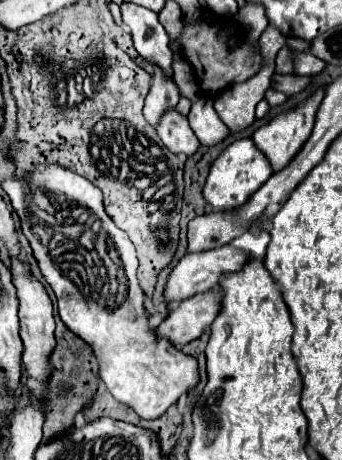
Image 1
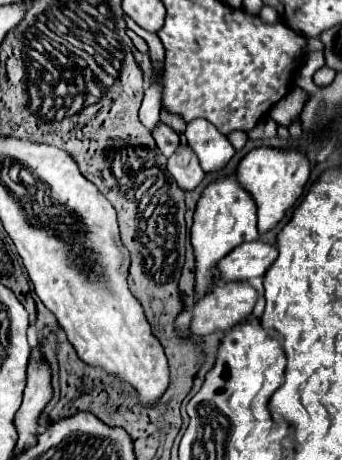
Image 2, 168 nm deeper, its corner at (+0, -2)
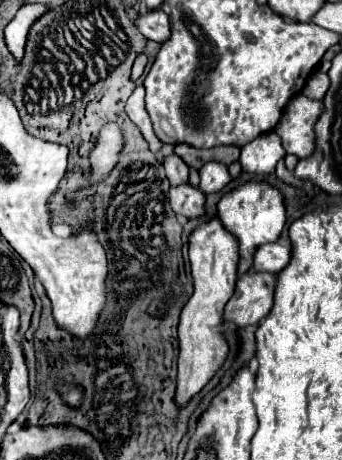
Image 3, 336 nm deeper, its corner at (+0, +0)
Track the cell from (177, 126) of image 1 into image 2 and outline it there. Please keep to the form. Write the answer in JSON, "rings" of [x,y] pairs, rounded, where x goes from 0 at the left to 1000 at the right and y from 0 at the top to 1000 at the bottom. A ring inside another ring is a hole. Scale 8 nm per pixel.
{"rings":[[[529,315],[488,350],[488,372],[518,389],[523,407],[570,411],[594,389],[594,367],[553,315]]]}

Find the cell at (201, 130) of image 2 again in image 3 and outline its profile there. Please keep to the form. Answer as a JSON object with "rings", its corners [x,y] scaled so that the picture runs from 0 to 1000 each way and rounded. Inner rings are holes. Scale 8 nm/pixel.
{"rings":[[[629,350],[594,359],[582,380],[588,380],[588,415],[594,420],[635,420],[675,393],[664,363],[646,354],[629,354]]]}

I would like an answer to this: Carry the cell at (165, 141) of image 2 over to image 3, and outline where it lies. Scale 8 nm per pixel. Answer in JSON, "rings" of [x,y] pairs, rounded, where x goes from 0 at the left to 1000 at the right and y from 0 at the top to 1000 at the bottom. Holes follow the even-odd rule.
{"rings":[[[518,337],[488,341],[477,363],[482,363],[488,389],[500,393],[500,402],[535,402],[553,393],[553,363],[535,354],[529,341],[518,341]]]}

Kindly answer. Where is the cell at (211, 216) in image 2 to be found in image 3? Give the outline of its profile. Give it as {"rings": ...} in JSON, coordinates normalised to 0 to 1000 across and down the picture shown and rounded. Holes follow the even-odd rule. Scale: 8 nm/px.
{"rings":[[[640,472],[582,485],[576,502],[553,515],[553,563],[564,593],[570,637],[529,676],[523,698],[523,789],[518,789],[518,885],[535,889],[646,802],[670,750],[646,720],[652,667],[675,650],[693,615],[693,524],[658,502]]]}

